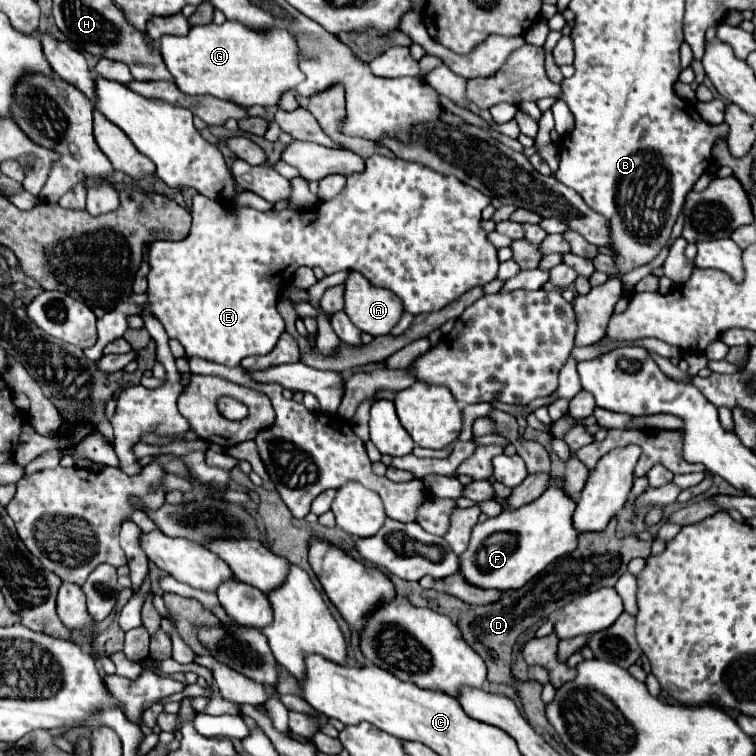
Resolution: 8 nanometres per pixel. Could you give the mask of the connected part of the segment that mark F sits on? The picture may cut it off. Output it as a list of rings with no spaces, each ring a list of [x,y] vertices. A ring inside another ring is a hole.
[[[549,485],[541,497],[515,511],[477,523],[471,533],[469,549],[459,557],[459,569],[465,579],[485,589],[519,589],[557,557],[577,549],[579,531],[573,525],[575,501],[565,489]]]

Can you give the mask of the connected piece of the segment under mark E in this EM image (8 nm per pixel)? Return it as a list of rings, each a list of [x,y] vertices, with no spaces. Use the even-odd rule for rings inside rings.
[[[381,155],[369,157],[365,161],[365,169],[361,173],[351,173],[347,177],[347,187],[339,197],[335,197],[331,201],[323,201],[317,207],[317,211],[303,211],[303,215],[293,213],[289,209],[283,209],[281,213],[271,213],[271,211],[261,213],[261,211],[255,211],[255,209],[249,209],[249,207],[243,207],[239,211],[231,211],[225,205],[221,205],[219,201],[211,201],[205,195],[195,195],[193,197],[193,207],[191,207],[193,225],[191,225],[191,231],[189,231],[187,239],[183,239],[183,241],[155,241],[153,245],[149,245],[151,271],[149,271],[149,277],[147,277],[147,281],[149,281],[147,305],[151,307],[153,315],[163,323],[167,335],[177,339],[185,347],[187,357],[203,357],[207,361],[221,363],[221,365],[227,365],[227,367],[237,367],[243,357],[247,357],[247,355],[265,355],[275,347],[279,335],[285,331],[285,321],[277,311],[279,289],[285,289],[289,285],[289,281],[291,281],[297,267],[309,265],[305,261],[315,261],[315,267],[319,265],[325,271],[325,275],[331,275],[331,273],[337,273],[337,271],[343,271],[343,269],[359,271],[375,287],[385,287],[385,289],[391,289],[395,295],[399,295],[403,299],[405,311],[409,311],[413,315],[439,311],[445,305],[457,301],[469,289],[481,287],[483,283],[493,281],[495,275],[497,275],[497,265],[499,265],[497,249],[487,241],[487,233],[479,227],[481,211],[489,203],[491,203],[489,197],[485,197],[481,191],[473,189],[471,185],[461,183],[457,177],[441,175],[441,173],[429,169],[429,167],[409,163],[409,161],[403,161],[403,159],[387,159],[387,157],[381,157]]]

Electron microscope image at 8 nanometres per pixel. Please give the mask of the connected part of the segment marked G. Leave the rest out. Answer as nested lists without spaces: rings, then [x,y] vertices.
[[[225,21],[223,25],[195,25],[183,37],[163,35],[159,39],[159,51],[175,79],[175,85],[187,95],[209,93],[243,107],[269,107],[277,103],[283,91],[301,83],[297,45],[285,29],[255,33],[237,21]]]

